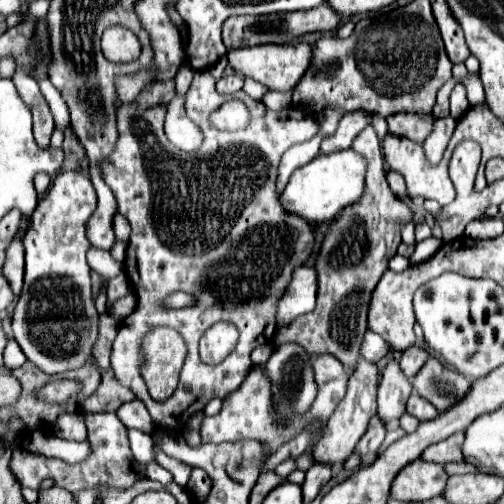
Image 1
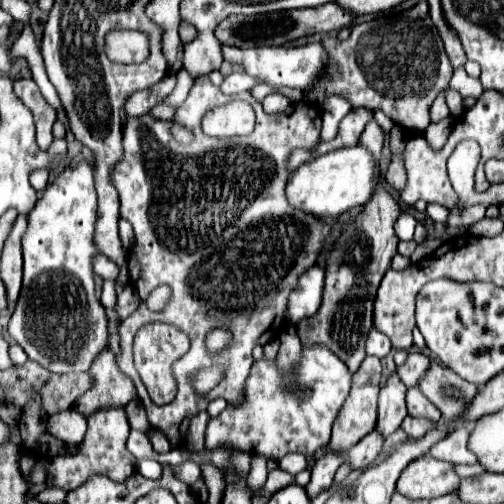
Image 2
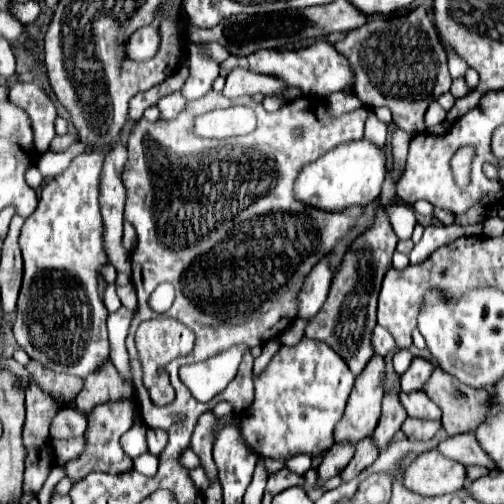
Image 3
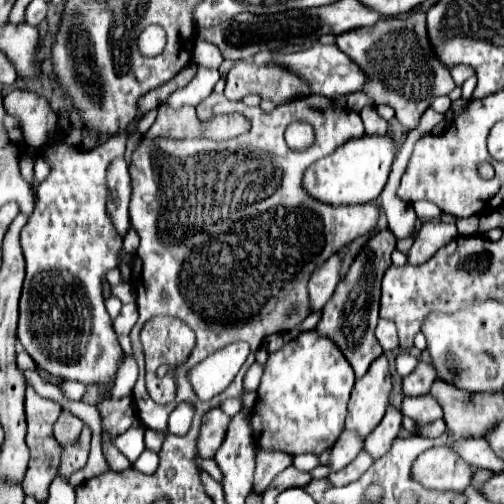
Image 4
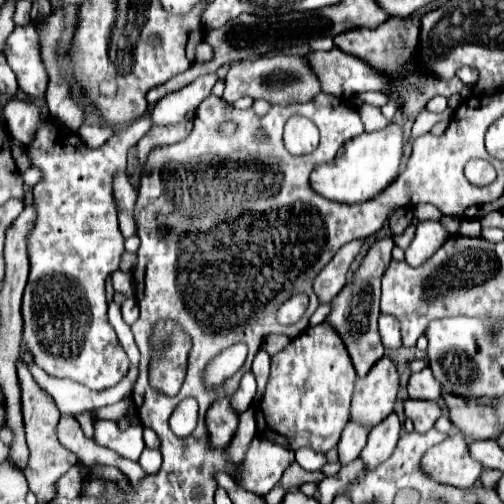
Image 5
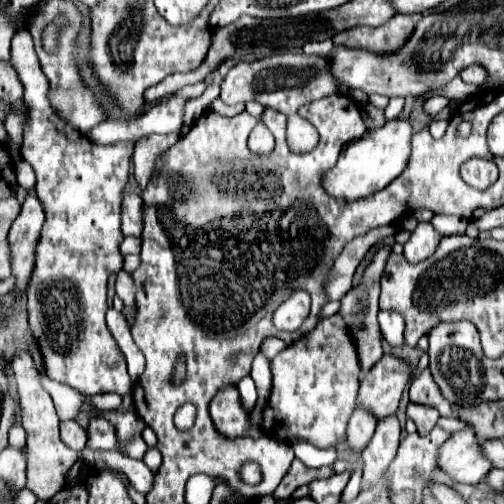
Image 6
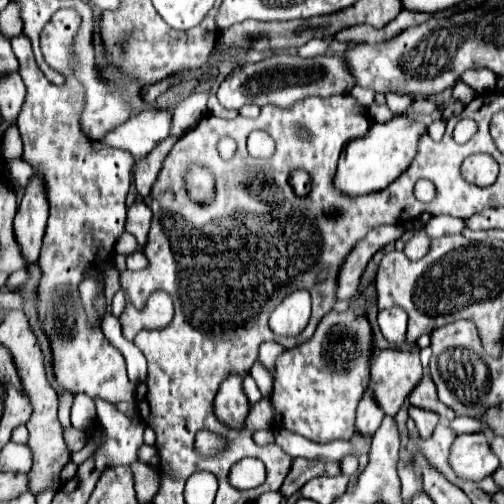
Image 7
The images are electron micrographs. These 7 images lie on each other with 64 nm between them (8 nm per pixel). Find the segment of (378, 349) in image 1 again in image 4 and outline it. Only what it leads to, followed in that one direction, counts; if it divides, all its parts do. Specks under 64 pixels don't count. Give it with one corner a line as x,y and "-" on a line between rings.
380,320
376,328
376,340
380,342
382,350
398,350
398,336
396,336
396,326
390,320

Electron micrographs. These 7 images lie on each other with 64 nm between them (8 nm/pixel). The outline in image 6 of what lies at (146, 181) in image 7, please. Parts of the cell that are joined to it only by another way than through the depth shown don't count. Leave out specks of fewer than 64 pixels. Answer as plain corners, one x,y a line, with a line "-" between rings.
172,132
172,134
150,134
142,138
136,148
134,148
134,176
144,188
154,172
154,162
156,156
166,152
170,146
174,146
182,138
182,132

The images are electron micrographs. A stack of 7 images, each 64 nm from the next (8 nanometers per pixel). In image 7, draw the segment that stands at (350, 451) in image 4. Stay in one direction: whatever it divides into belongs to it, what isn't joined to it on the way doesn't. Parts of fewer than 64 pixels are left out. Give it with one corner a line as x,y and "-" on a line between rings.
366,392
356,410
356,434
372,436
378,430
382,418
384,418
384,412
380,412
380,406

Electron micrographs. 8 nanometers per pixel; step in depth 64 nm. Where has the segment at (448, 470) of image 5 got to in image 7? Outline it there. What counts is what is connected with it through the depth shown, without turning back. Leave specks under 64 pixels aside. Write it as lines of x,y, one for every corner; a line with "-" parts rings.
482,432
456,436
448,454
448,464
458,478
472,482
490,476
500,466

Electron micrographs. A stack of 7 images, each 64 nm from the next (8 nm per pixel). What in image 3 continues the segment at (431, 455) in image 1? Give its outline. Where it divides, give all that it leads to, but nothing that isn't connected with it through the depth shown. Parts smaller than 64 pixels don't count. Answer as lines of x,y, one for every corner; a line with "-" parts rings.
464,432
460,436
448,436
446,440
442,440
436,446
436,450
442,456
448,456
448,458
464,464
464,466
486,466
490,470
496,468
492,464
492,460
486,456
486,452
478,446
472,432

